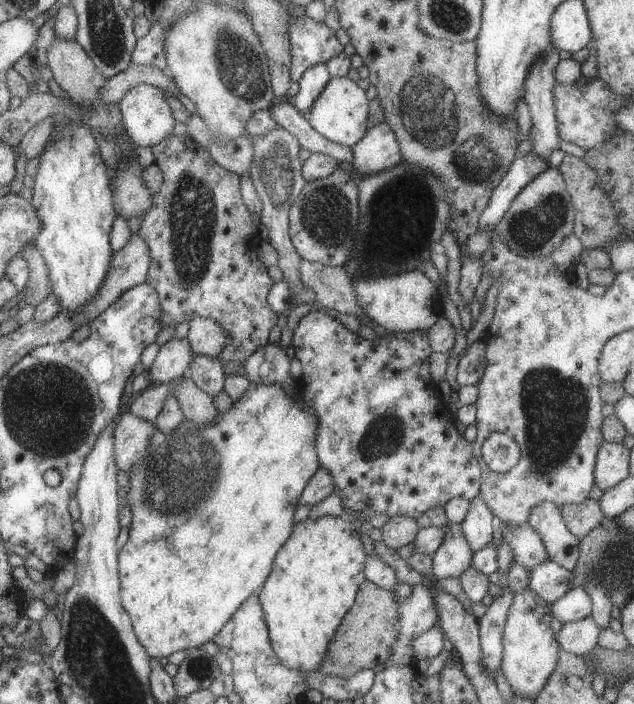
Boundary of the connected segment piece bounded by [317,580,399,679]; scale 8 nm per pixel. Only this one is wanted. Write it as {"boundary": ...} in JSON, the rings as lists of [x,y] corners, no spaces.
{"boundary":[[[363,581],[357,589],[353,604],[340,620],[335,634],[327,645],[323,660],[317,668],[323,674],[348,679],[363,669],[375,668],[383,664],[390,653],[396,637],[395,621],[399,599],[394,593]]]}

